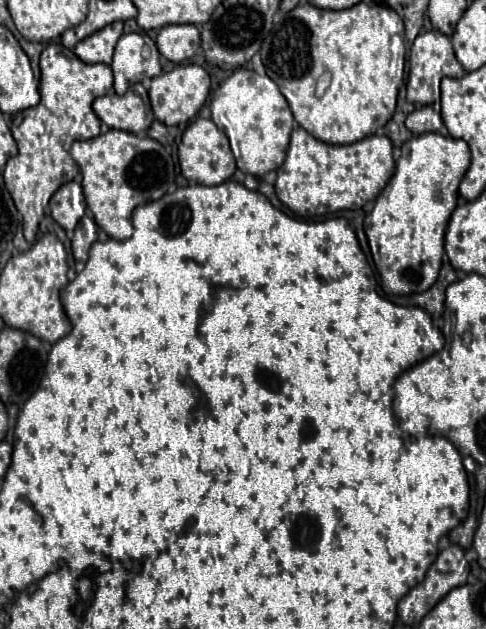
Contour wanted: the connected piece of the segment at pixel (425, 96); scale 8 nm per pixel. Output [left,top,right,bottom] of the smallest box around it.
[408,30,464,112]

